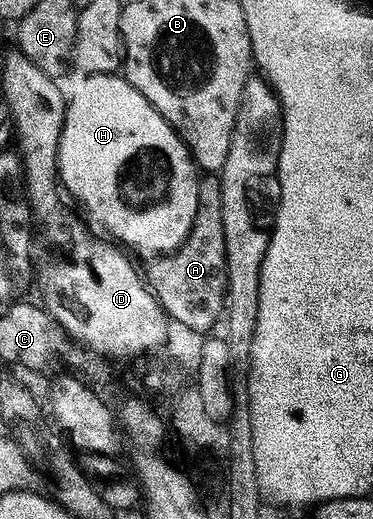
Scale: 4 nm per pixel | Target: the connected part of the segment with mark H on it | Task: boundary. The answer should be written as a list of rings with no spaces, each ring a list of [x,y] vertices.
[[[123,75],[115,76],[89,76],[81,79],[81,84],[77,86],[76,93],[71,93],[68,100],[68,113],[64,119],[64,132],[60,135],[60,155],[58,157],[58,180],[63,191],[68,192],[84,207],[84,212],[88,215],[88,220],[96,228],[101,228],[105,237],[111,238],[117,245],[131,250],[137,257],[148,256],[147,258],[159,258],[167,256],[184,245],[188,240],[188,235],[192,232],[192,227],[196,221],[196,215],[200,209],[200,182],[196,161],[192,159],[192,154],[181,140],[176,131],[154,110],[154,106],[138,90],[134,90],[132,83]]]

